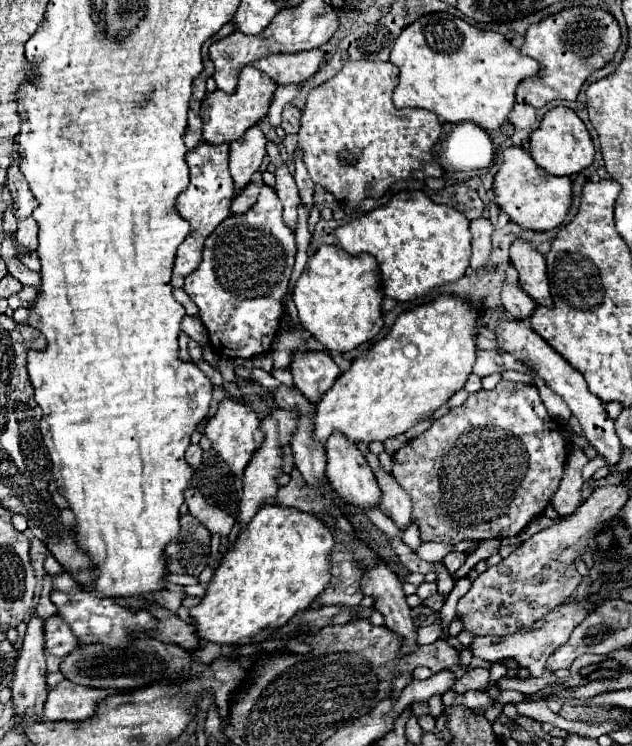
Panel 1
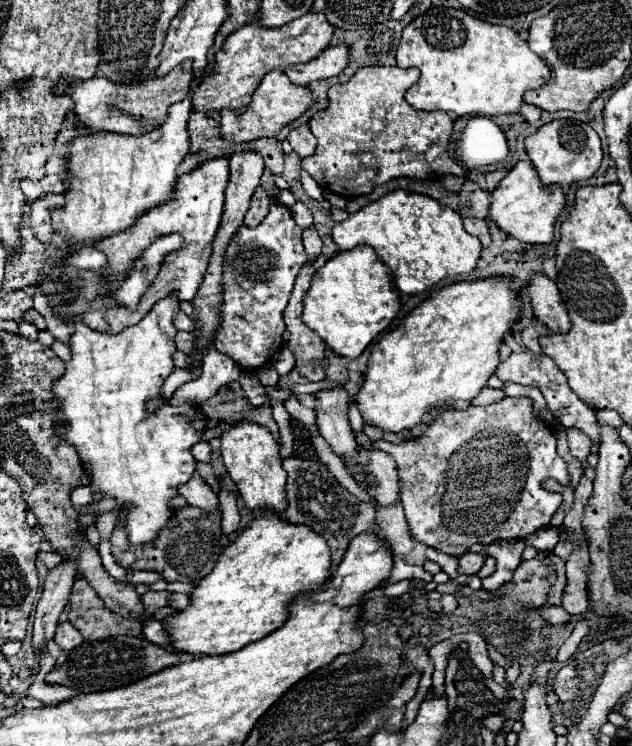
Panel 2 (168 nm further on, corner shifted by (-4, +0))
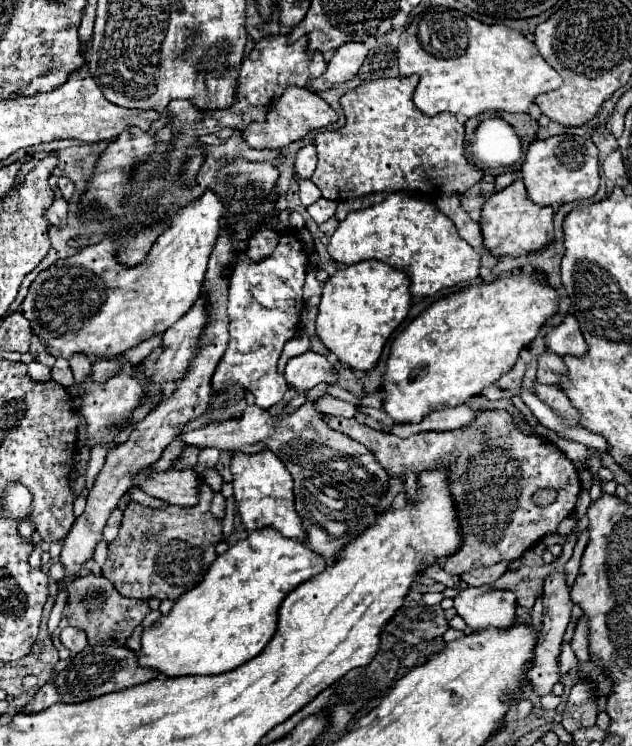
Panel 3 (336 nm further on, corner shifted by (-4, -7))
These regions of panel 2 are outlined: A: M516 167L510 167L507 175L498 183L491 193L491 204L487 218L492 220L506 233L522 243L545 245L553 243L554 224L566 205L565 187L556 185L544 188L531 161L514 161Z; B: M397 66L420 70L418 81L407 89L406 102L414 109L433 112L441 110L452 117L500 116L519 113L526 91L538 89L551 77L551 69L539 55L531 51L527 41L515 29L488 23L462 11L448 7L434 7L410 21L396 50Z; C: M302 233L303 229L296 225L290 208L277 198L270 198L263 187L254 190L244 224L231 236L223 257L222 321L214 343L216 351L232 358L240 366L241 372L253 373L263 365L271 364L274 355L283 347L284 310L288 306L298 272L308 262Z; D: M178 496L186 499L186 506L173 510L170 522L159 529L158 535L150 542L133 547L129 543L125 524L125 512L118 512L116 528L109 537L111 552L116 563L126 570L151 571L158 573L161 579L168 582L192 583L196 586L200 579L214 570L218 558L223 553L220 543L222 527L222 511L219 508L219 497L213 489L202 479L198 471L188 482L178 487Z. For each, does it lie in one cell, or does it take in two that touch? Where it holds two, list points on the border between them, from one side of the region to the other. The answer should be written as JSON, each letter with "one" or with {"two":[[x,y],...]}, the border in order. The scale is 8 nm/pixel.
{"A":"one","B":"one","C":{"two":[[272,199],[269,202],[268,212],[258,224],[255,226],[243,224]]},"D":{"two":[[186,504],[192,504],[204,510],[218,508]]}}

